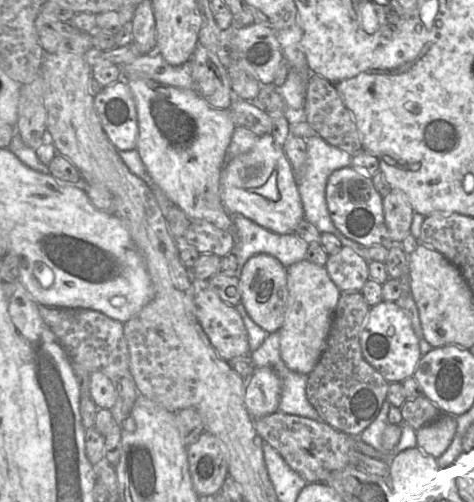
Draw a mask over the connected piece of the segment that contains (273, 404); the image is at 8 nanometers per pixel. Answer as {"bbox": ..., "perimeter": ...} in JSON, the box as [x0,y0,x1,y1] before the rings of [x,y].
{"bbox":[244,367,281,420],"perimeter":[[[257,367],[245,389],[244,402],[253,420],[278,411],[281,381],[269,368]]]}

